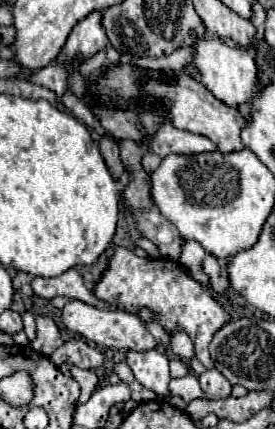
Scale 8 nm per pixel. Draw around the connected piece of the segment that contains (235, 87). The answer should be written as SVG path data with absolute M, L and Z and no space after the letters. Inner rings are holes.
M201 38L195 44L195 60L185 66L185 74L195 78L197 82L205 84L213 96L227 106L239 108L241 104L249 104L255 98L255 86L257 86L257 64L249 50L241 48L229 48L221 44L221 40L215 38Z

